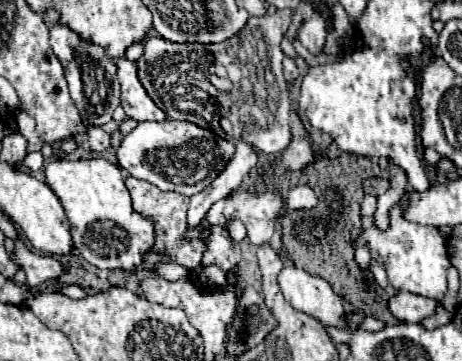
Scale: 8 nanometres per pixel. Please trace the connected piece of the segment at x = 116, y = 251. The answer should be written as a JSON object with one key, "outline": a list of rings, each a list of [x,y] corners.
{"outline":[[[104,157],[58,159],[46,165],[46,183],[70,217],[72,243],[80,255],[100,269],[140,269],[142,257],[154,247],[154,223],[134,211],[118,165]]]}

